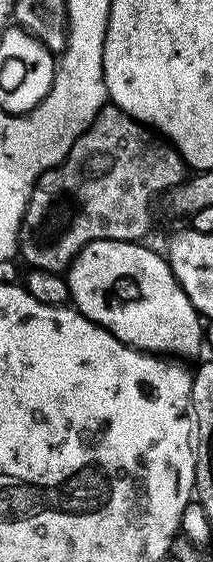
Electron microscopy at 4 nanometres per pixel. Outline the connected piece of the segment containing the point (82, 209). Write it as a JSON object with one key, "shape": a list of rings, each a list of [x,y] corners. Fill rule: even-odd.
{"shape":[[[106,103],[83,135],[75,139],[67,156],[37,181],[21,223],[20,256],[25,256],[26,266],[61,273],[92,241],[140,242],[153,225],[153,200],[180,185],[186,177],[187,166],[176,147],[118,105]]]}

